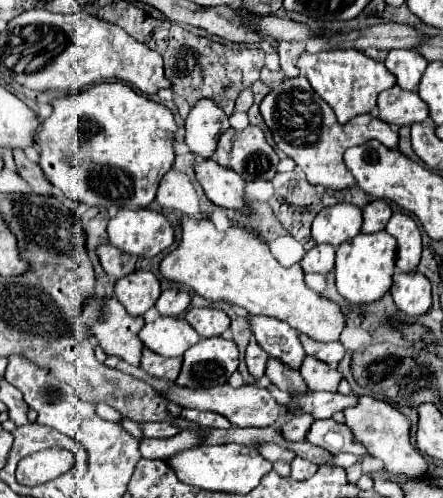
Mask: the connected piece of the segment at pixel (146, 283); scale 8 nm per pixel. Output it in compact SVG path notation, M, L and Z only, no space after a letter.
M133 271L127 277L121 277L115 285L115 297L131 315L143 315L155 305L161 295L159 277L151 271Z

